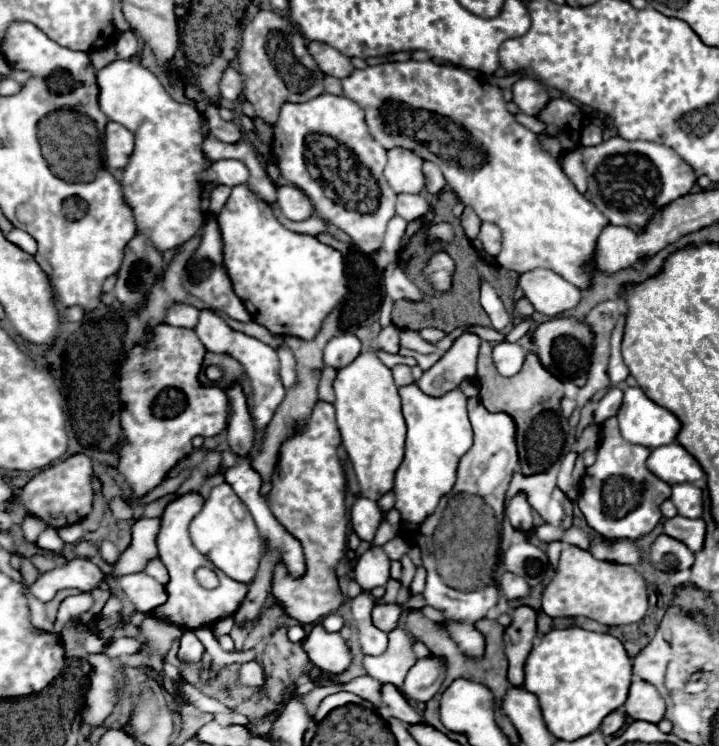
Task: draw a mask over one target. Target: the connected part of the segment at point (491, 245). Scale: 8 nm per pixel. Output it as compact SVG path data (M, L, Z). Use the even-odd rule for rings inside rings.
M483 222L481 224L481 232L479 232L479 240L483 242L483 250L489 256L497 256L501 250L501 230L491 224L491 222Z

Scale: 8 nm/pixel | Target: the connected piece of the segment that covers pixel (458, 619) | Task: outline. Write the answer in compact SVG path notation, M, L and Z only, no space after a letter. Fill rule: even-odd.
M423 558L423 566L427 568L427 584L425 584L425 590L423 590L423 596L425 596L427 604L439 608L449 618L449 622L445 622L445 628L449 628L449 634L453 636L453 640L457 640L459 648L467 656L481 656L481 652L485 648L485 640L481 636L481 632L475 628L475 622L481 620L481 618L485 618L487 610L497 604L497 598L499 598L497 586L495 584L493 586L485 586L479 592L459 592L459 590L449 588L439 578L439 574L435 570L435 560L433 558Z

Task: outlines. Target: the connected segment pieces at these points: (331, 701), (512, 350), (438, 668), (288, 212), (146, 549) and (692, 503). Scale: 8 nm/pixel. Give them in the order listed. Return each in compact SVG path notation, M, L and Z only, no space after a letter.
M337 692L337 694L327 696L327 698L321 702L321 706L317 708L317 714L315 714L313 718L315 718L315 722L321 722L331 710L350 703L363 706L363 708L373 709L373 705L370 702L359 698L359 696L355 696L355 694L349 694L349 692Z
M499 342L493 348L493 362L501 376L515 376L523 366L525 356L527 356L527 352L519 344Z
M427 656L427 658L417 660L413 664L413 668L407 672L403 690L407 692L409 698L413 698L417 702L427 702L437 694L443 680L445 680L443 658Z
M277 186L277 204L289 220L307 220L313 214L311 200L297 186Z
M137 518L131 526L131 544L121 554L121 560L115 564L115 574L135 574L143 572L151 558L157 556L157 538L159 518Z
M675 484L671 488L671 500L685 518L699 518L703 512L703 494L693 484Z

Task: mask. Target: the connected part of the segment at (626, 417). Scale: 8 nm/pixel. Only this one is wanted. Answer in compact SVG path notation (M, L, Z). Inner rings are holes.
M639 386L625 390L617 420L621 422L621 436L627 442L647 448L671 444L681 428L677 416L649 400Z

